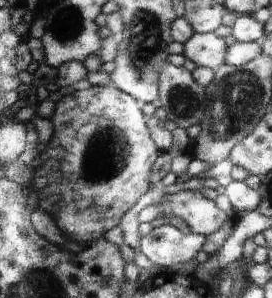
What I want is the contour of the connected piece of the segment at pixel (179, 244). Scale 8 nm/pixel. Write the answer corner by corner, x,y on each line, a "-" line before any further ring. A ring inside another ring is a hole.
164,222
164,227
160,227
160,223
158,223
158,229
154,229
152,233
150,232
147,236
142,237
141,251
153,263
161,266
166,265
168,269
173,271
178,265
196,259
198,253
201,253
202,249
206,247
206,241
208,241
208,236
196,234
194,231
190,234
184,233
174,224

